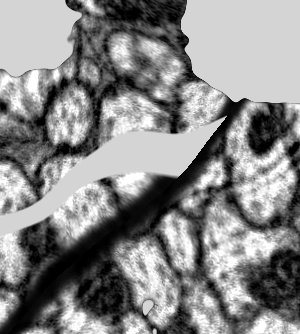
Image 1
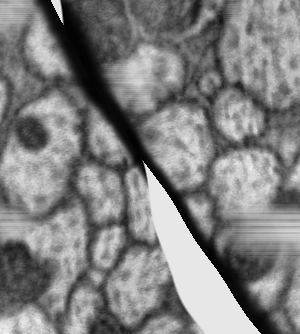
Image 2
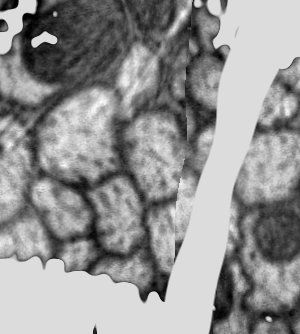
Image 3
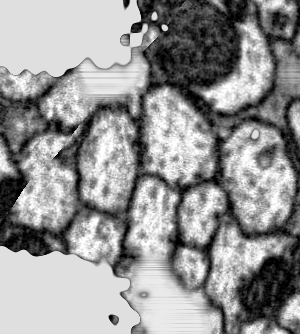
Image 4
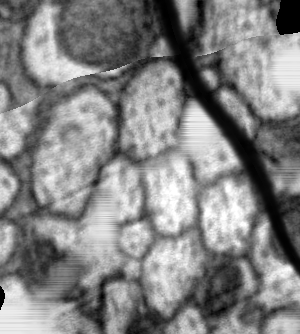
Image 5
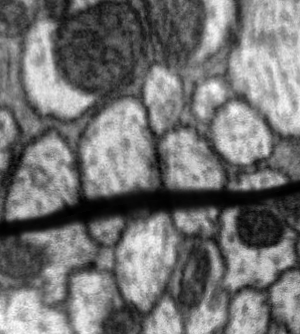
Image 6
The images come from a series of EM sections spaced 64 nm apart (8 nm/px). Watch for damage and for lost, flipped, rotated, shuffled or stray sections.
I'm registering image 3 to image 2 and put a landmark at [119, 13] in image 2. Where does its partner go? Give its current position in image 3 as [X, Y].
[118, 7]

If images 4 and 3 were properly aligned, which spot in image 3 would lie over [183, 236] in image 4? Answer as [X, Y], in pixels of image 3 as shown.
[88, 231]

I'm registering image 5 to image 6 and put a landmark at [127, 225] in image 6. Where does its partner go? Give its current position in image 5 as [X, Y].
[156, 241]

